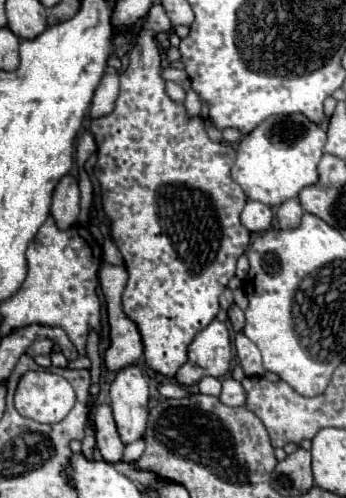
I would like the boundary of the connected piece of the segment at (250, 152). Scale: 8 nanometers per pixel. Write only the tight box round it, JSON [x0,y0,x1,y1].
[232,113,326,207]

